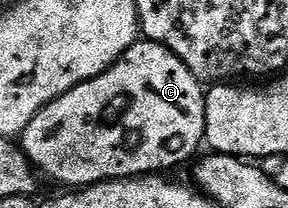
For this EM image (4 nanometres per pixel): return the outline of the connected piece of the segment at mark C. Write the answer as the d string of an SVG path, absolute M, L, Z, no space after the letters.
M137 40L109 70L43 106L24 130L22 149L41 175L49 174L54 181L65 182L68 188L168 172L164 170L182 165L187 158L195 159L196 149L205 141L205 97L205 87L177 54L157 42Z

